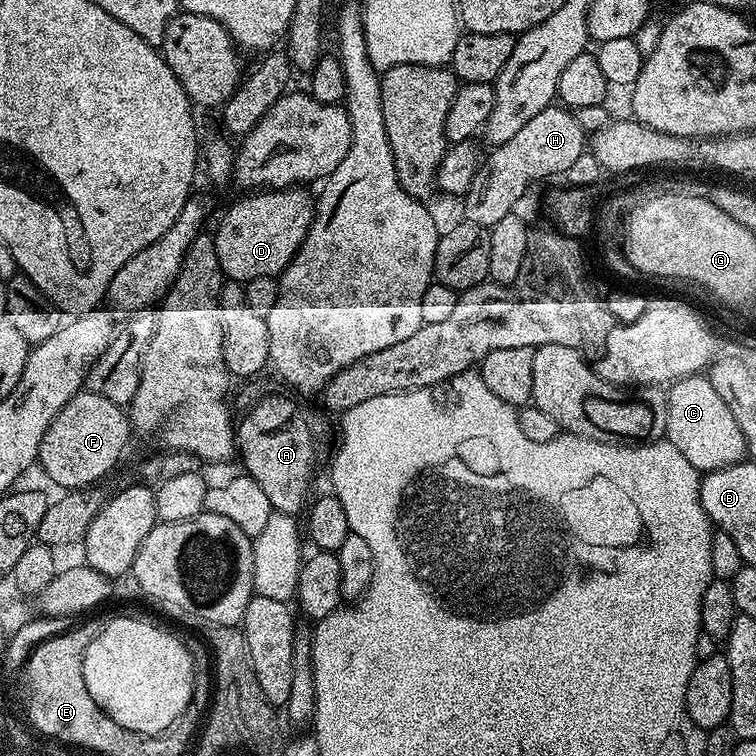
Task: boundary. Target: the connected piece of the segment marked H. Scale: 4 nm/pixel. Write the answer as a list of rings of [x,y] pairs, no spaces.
[[[553,106],[534,114],[510,142],[502,142],[483,157],[480,168],[470,182],[470,190],[462,197],[467,223],[491,230],[502,218],[517,211],[516,203],[528,192],[535,180],[547,176],[563,177],[578,157],[586,152],[586,133],[578,126],[575,115],[563,106]]]

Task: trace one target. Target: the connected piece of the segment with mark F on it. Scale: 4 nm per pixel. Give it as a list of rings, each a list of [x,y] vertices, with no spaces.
[[[81,390],[77,396],[70,398],[70,402],[66,402],[66,406],[62,406],[54,422],[50,422],[40,443],[38,464],[39,467],[44,467],[45,474],[62,488],[60,490],[87,489],[90,486],[88,484],[98,483],[117,464],[131,436],[131,421],[121,405],[110,402],[110,398],[102,398],[102,394]]]

